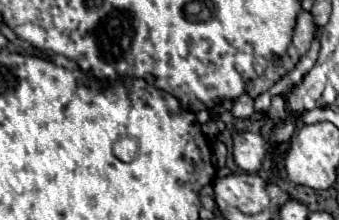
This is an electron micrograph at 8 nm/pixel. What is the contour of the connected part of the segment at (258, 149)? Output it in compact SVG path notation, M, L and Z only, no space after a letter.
M244 131L234 137L234 161L240 169L256 173L260 171L264 159L266 159L266 149L260 133Z

